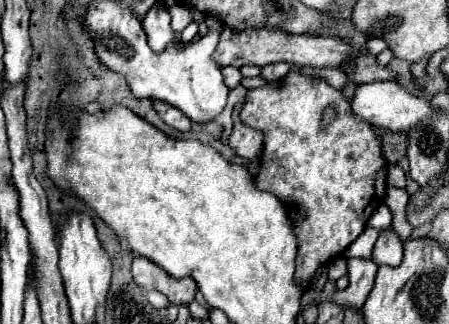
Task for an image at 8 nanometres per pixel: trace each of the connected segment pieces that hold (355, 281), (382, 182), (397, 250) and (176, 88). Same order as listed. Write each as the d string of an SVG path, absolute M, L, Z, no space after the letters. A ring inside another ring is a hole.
M348 258L348 288L342 290L342 292L334 292L334 302L338 302L340 306L354 306L354 308L362 308L368 292L372 290L372 282L374 282L374 276L376 276L376 264L370 260L370 258Z
M290 70L282 80L280 88L264 86L248 90L246 102L240 110L240 120L264 134L264 152L262 152L262 166L256 178L260 190L272 192L280 200L288 200L302 210L302 222L294 226L298 238L298 256L296 256L296 282L306 288L312 274L322 266L332 262L346 252L346 248L362 234L366 228L368 218L374 210L384 204L386 198L386 160L380 152L380 140L374 134L372 126L360 116L350 112L350 104L342 92L332 88L326 80L300 74L298 70ZM332 104L338 112L336 122L326 130L320 132L320 118L322 110Z
M392 228L382 232L380 238L376 240L372 260L376 264L388 264L388 266L398 266L402 262L402 242Z
M86 14L86 28L90 30L90 36L96 44L100 62L114 72L124 74L134 96L162 100L170 106L176 106L196 124L214 120L224 110L228 98L228 86L222 80L220 66L212 58L222 32L222 24L212 16L206 18L206 24L210 34L202 40L188 42L184 46L178 46L174 40L162 54L152 54L150 46L146 44L146 34L142 30L140 18L88 18Z

